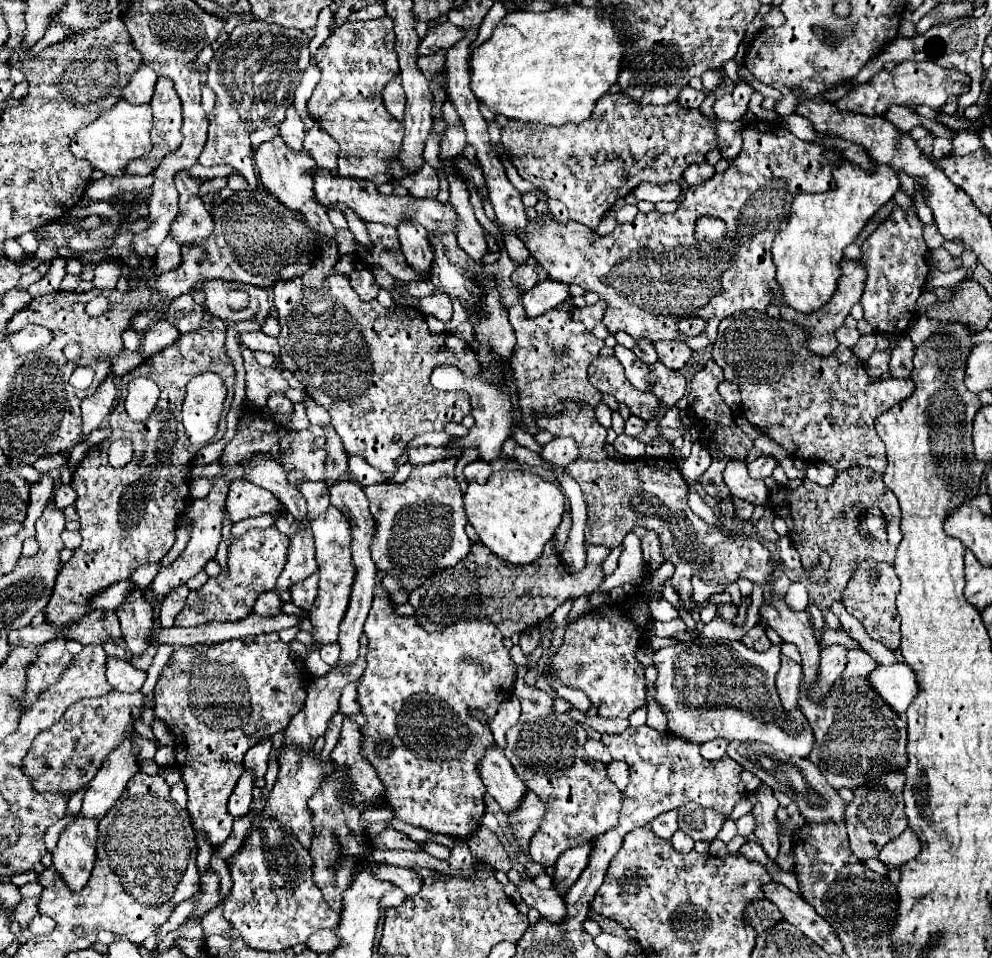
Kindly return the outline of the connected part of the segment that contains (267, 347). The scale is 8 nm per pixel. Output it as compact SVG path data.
M245 331L239 335L239 339L243 341L245 347L249 347L251 351L259 349L259 351L267 351L273 355L279 355L279 343L275 337L265 335L263 331Z

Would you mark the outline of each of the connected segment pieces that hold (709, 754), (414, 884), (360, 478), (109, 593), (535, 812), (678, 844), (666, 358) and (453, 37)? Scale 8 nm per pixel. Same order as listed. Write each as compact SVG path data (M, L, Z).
M713 739L709 743L703 743L701 745L701 755L705 759L721 759L725 755L725 749L729 747L729 741L727 739Z
M381 863L375 869L375 875L379 879L391 881L393 885L397 885L399 889L403 889L407 895L415 895L417 891L421 891L423 879L417 875L417 871L413 869L405 869L405 867L393 867L393 865L385 865Z
M351 456L348 459L349 470L355 475L357 482L363 487L384 483L387 474L371 467L362 457Z
M131 579L119 581L117 585L111 585L103 593L99 593L93 599L93 607L97 607L97 609L117 609L125 601L125 597L129 595L129 589L135 589L135 583Z
M527 791L527 795L525 795L521 807L517 809L517 813L513 813L507 819L507 823L511 825L519 845L523 849L527 849L529 839L537 831L537 825L541 825L543 815L545 815L545 805L539 801L539 797L533 791Z
M675 831L671 843L673 843L673 847L675 847L679 853L689 853L689 851L693 849L693 845L695 845L695 841L693 841L689 835L685 835L683 831Z
M659 341L655 343L659 361L669 369L683 369L691 359L691 349L683 341Z
M445 21L437 29L431 29L427 37L419 43L419 55L431 55L439 49L449 49L449 45L455 45L457 41L461 41L461 29Z

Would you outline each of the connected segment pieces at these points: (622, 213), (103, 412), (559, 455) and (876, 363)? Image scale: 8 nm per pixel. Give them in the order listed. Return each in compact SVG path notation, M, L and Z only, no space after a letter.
M626 204L620 211L616 212L616 220L618 224L633 221L639 212L637 206Z
M109 375L93 395L89 395L83 403L81 403L81 413L83 413L83 437L81 439L87 439L89 433L93 429L99 429L107 415L111 413L113 409L113 403L117 399L117 389L113 385L113 377Z
M557 437L553 441L549 441L547 445L543 445L541 449L541 459L553 467L567 467L573 459L577 459L577 443L573 439L563 439Z
M875 351L869 361L865 363L865 369L871 377L881 377L883 373L889 371L889 353L879 353Z

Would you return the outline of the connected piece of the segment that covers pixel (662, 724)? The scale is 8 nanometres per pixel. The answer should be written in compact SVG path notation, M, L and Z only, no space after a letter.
M649 699L647 701L647 707L649 707L649 715L647 715L647 725L661 731L661 733L667 733L667 719L665 719L665 713L661 711L661 707L657 705L657 701Z

